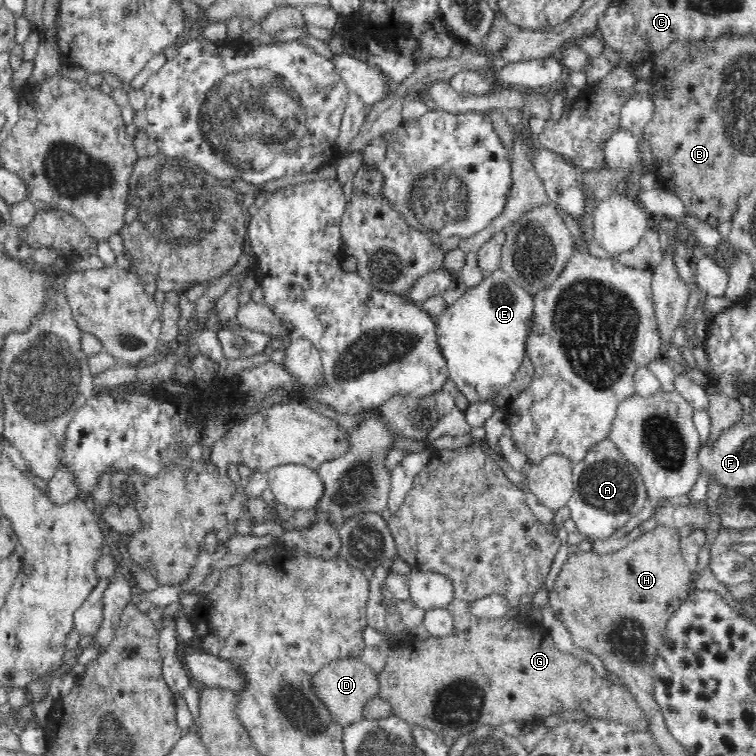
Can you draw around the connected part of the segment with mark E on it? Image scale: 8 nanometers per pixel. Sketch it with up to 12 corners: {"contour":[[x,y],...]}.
{"contour":[[500,266],[435,318],[449,377],[493,401],[527,356],[533,294]]}

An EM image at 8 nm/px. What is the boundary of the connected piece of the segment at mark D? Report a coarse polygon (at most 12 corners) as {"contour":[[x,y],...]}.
{"contour":[[360,660],[311,678],[312,697],[342,729],[360,722],[380,682]]}

